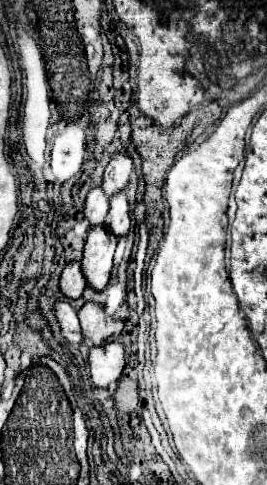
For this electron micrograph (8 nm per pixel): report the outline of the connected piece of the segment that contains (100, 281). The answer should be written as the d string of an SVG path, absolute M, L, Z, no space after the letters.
M96 225L88 231L82 257L82 271L88 279L88 285L92 285L96 291L102 291L110 279L116 243L116 235L106 225Z

